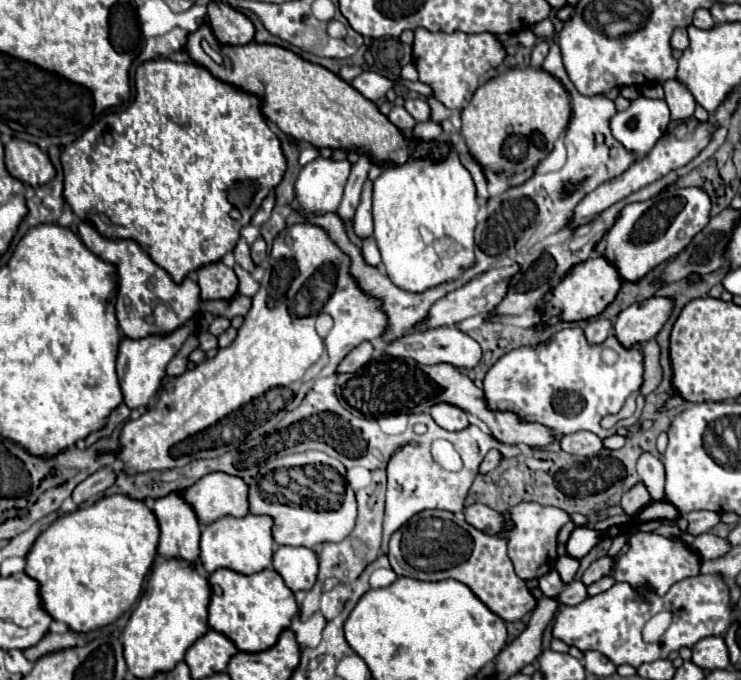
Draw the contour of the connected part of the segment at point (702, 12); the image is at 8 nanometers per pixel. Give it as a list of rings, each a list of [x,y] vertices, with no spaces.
[[[699,8],[699,10],[695,12],[695,16],[693,16],[693,26],[697,26],[697,28],[711,28],[713,24],[715,24],[715,20],[711,18],[709,10]]]

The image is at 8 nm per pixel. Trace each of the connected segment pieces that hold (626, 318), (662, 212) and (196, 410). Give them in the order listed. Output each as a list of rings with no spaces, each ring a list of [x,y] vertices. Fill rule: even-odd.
[[[649,298],[625,308],[613,324],[613,332],[621,346],[633,348],[635,344],[655,338],[655,334],[667,322],[671,308],[673,302],[669,298]]]
[[[669,186],[645,202],[627,204],[619,212],[615,224],[605,234],[607,248],[601,256],[617,268],[625,282],[639,282],[659,264],[677,256],[693,240],[693,236],[707,226],[709,210],[709,196],[699,188]]]
[[[303,222],[285,228],[279,234],[279,238],[283,238],[285,246],[291,248],[291,256],[285,256],[275,262],[267,262],[261,288],[253,296],[253,304],[233,344],[227,348],[219,348],[213,358],[207,358],[205,362],[197,364],[193,370],[187,370],[181,376],[167,382],[165,404],[157,402],[157,408],[149,408],[137,420],[125,422],[119,436],[119,450],[115,452],[117,460],[123,462],[125,474],[133,476],[149,470],[171,470],[171,468],[185,466],[193,460],[217,458],[229,450],[239,448],[249,438],[267,434],[289,410],[301,404],[305,394],[313,388],[313,384],[319,378],[327,378],[337,372],[339,364],[331,364],[331,356],[343,358],[363,340],[373,340],[385,334],[387,314],[383,310],[383,302],[367,294],[365,290],[361,290],[357,278],[349,272],[351,258],[329,238],[327,230],[323,230],[317,224]],[[321,312],[333,318],[333,328],[327,332],[327,336],[319,336],[315,328]],[[275,388],[289,390],[291,396],[279,396],[267,402],[267,408],[261,412],[245,412],[247,404],[261,402],[263,400],[261,396],[265,396],[269,390]]]

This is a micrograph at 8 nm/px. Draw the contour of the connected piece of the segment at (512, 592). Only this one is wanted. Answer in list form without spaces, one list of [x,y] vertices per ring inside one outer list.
[[[423,510],[415,514],[407,524],[403,524],[389,540],[389,550],[391,550],[391,568],[397,572],[397,576],[407,576],[415,580],[447,580],[453,578],[457,582],[463,582],[465,586],[471,588],[471,592],[499,618],[505,622],[515,622],[521,620],[527,612],[531,612],[537,606],[537,600],[533,594],[527,590],[525,580],[521,580],[513,564],[507,556],[507,538],[497,536],[497,534],[485,534],[471,524],[465,522],[465,518],[455,516],[445,510]]]

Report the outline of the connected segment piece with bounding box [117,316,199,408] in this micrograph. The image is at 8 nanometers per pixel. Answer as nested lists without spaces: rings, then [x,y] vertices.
[[[195,316],[169,334],[149,334],[149,336],[139,338],[139,340],[123,336],[121,346],[119,346],[119,356],[117,356],[117,376],[121,382],[121,390],[123,390],[123,402],[129,408],[147,406],[147,402],[155,396],[155,392],[165,376],[165,366],[181,350],[183,342],[197,330],[197,324],[199,322]]]

